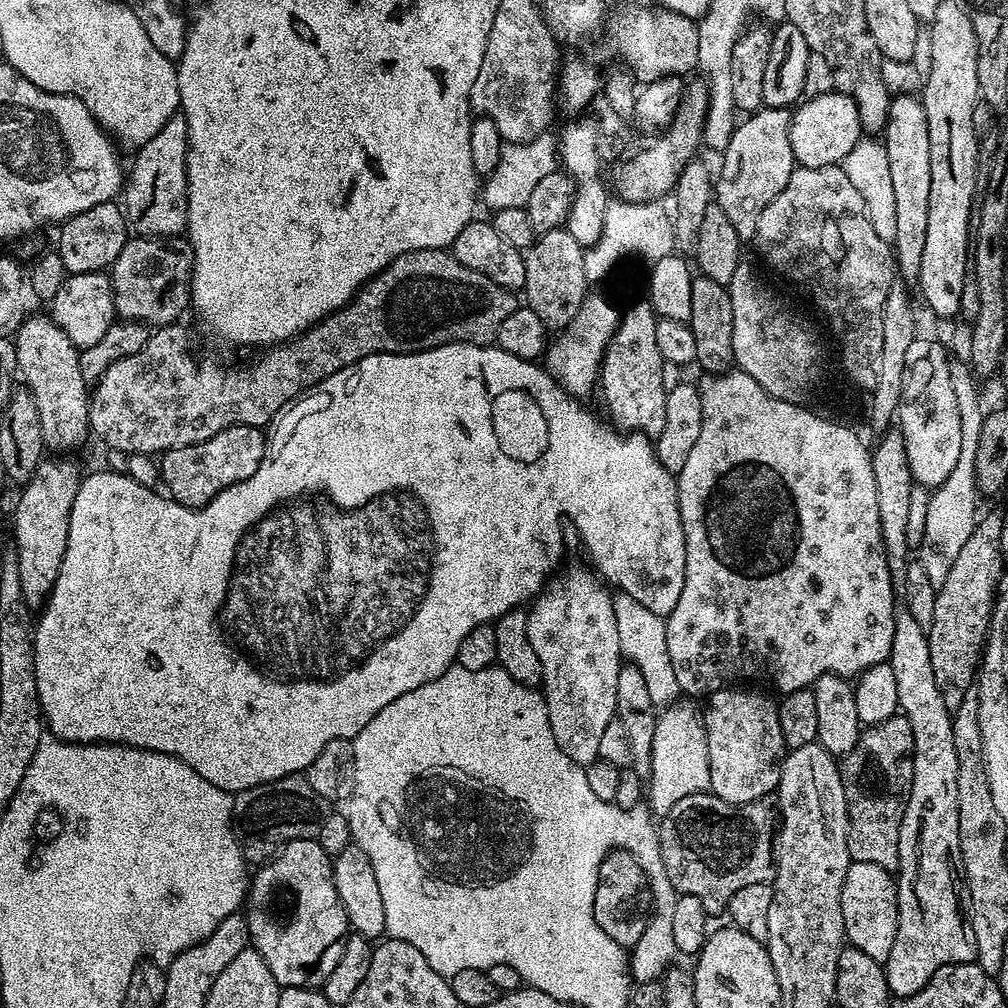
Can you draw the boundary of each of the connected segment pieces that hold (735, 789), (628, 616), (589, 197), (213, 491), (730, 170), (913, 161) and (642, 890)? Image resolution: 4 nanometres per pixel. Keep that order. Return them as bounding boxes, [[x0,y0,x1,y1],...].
[[702,686,786,804],[612,591,681,706],[558,118,610,249],[158,424,266,508],[714,108,797,242],[882,94,930,281],[592,849,650,948]]

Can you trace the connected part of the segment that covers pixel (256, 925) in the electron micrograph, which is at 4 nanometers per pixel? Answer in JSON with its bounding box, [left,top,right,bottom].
[246,839,350,989]

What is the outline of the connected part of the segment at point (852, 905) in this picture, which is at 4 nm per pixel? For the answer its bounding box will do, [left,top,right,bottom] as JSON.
[842,860,898,961]

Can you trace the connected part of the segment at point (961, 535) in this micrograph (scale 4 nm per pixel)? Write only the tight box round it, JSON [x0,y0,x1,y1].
[918,359,986,586]

